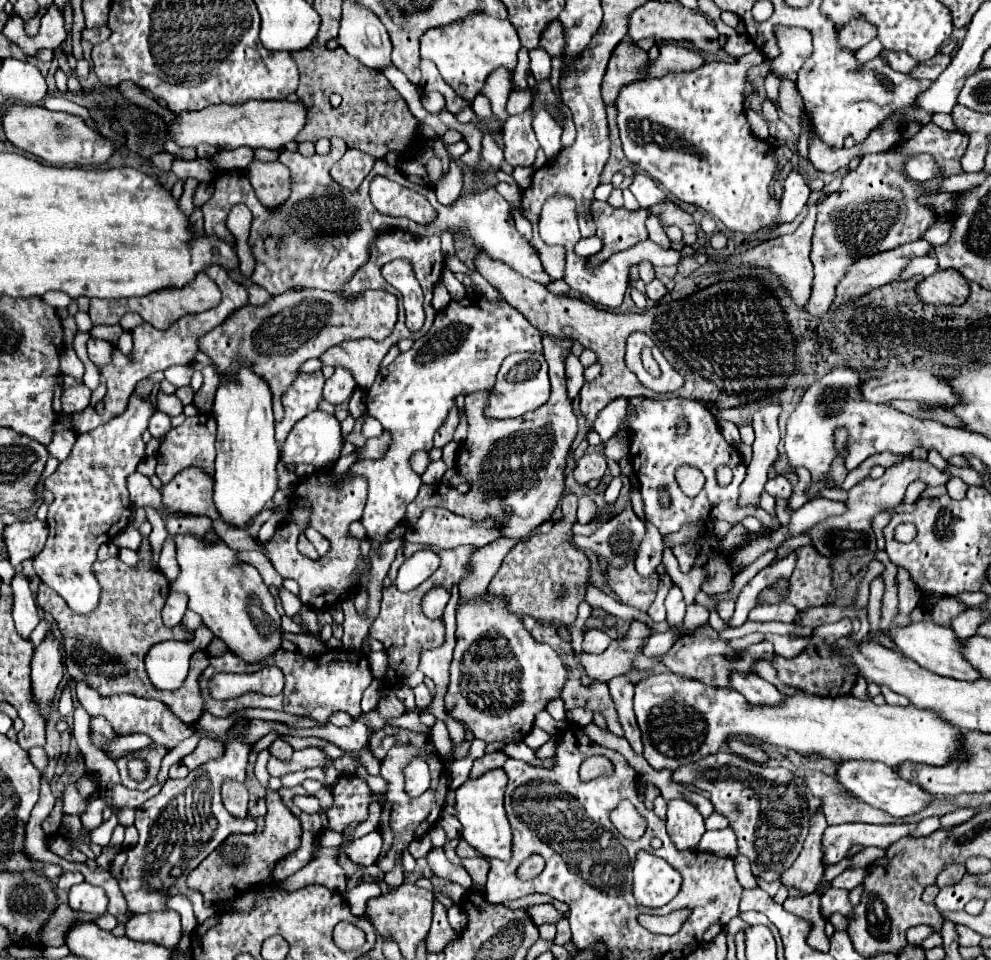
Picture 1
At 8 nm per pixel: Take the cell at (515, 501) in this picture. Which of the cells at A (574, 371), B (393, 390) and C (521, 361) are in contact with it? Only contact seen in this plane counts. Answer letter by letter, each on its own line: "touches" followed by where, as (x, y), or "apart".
A: touches (566, 377)
B: touches (410, 501)
C: touches (527, 412)

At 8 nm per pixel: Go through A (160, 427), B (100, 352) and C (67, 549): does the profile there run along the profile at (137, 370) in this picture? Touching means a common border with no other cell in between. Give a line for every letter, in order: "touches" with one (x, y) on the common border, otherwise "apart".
A: apart
B: touches (110, 361)
C: touches (111, 418)

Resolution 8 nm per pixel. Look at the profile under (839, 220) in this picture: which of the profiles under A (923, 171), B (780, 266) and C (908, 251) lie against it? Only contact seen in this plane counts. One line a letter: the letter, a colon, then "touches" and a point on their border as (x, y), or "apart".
A: touches (916, 179)
B: touches (810, 254)
C: touches (865, 256)

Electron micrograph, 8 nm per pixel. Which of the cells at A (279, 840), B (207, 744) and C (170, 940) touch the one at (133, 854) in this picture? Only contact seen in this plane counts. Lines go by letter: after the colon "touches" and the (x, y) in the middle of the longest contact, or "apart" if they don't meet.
A: touches (206, 857)
B: touches (210, 759)
C: touches (150, 911)

